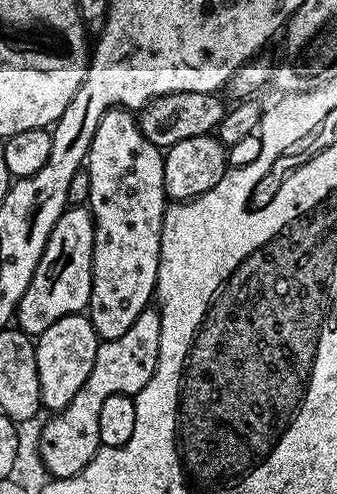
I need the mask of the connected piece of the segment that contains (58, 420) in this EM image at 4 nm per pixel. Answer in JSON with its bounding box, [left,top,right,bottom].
[41,307,161,478]

